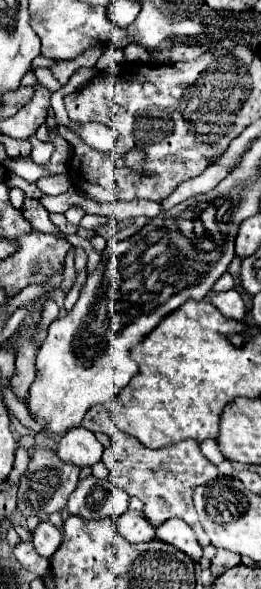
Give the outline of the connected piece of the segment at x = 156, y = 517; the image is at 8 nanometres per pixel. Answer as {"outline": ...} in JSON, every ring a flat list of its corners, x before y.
{"outline":[[96,404,92,406,84,420,82,426,94,432,104,432,110,436,110,448,104,450,104,464,110,470,110,482,116,484,120,490,124,490,128,496,136,496,144,502,144,516,154,524,162,524,168,518,182,518,186,520,196,536,198,543,204,547,209,545,210,539,204,532,200,522,198,522,198,514,194,510,192,504,192,492,198,484,206,484,210,480,214,480,218,476,218,468,200,452,200,444,196,440,182,440,178,444,160,448,160,450,150,450,144,444,140,444,140,440,136,440,134,436,128,436,124,432,120,432,112,422,110,422,110,412,104,404]]}

